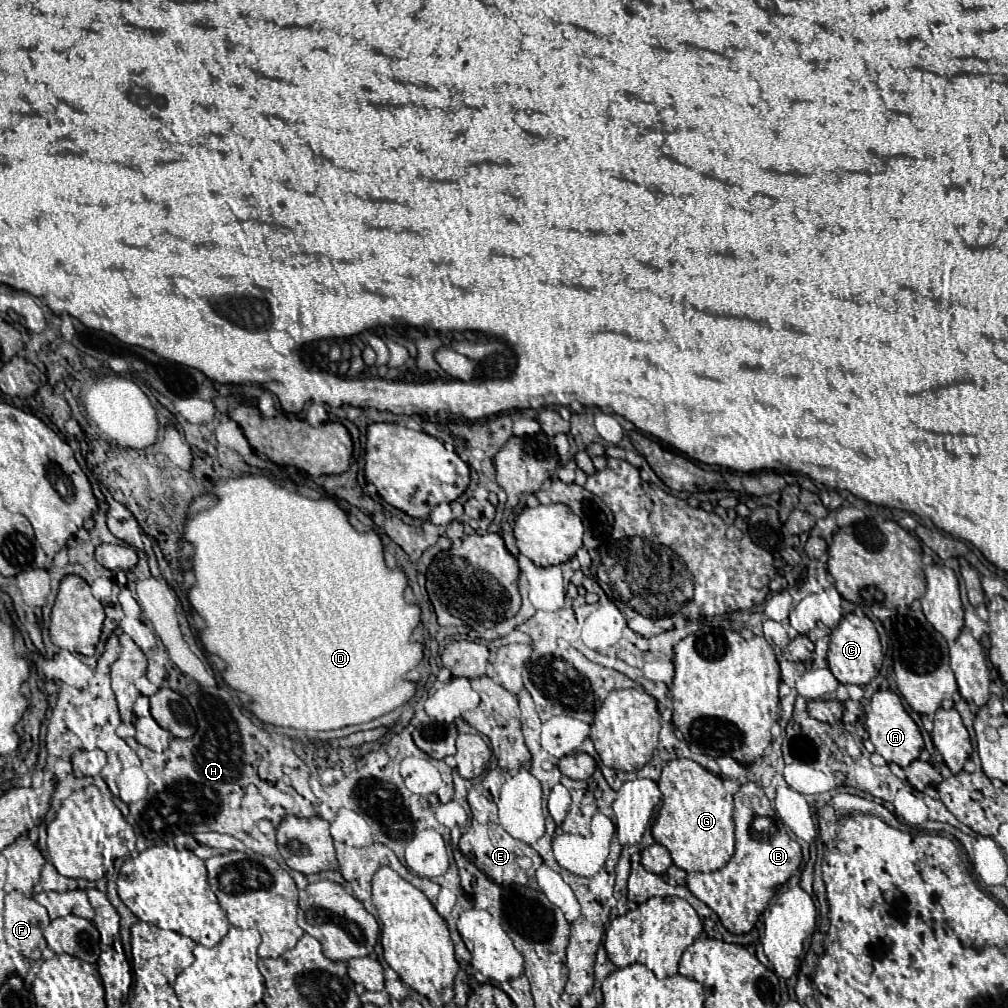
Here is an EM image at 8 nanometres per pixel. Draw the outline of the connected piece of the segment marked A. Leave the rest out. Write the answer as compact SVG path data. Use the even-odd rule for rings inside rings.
M885 689L885 691L877 691L869 705L867 705L867 721L865 721L867 733L871 743L875 745L875 751L887 761L887 763L897 763L899 767L909 767L909 763L913 763L919 753L923 751L923 737L919 733L919 727L915 725L915 721L909 717L909 713L905 711L901 699Z

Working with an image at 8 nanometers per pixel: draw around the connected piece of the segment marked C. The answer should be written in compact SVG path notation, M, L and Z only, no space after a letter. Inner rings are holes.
M863 613L845 615L831 633L827 663L839 683L843 683L843 685L853 683L853 685L861 685L861 687L867 685L879 673L879 667L883 663L879 633L877 633L873 621L869 617L865 617Z

